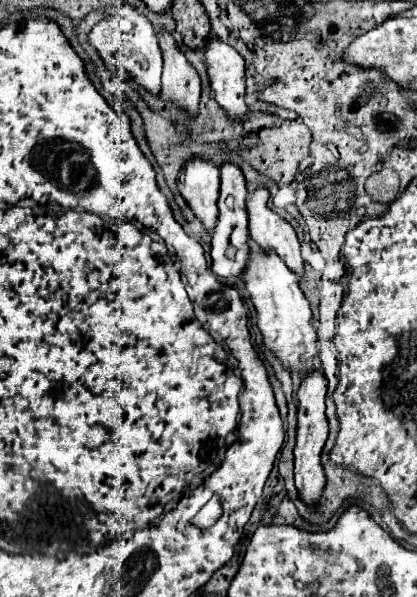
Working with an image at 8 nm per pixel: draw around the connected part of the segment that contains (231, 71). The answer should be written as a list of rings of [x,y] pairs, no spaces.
[[[211,38],[205,48],[205,66],[215,92],[215,100],[233,122],[245,120],[249,108],[245,104],[245,62],[219,38]]]

